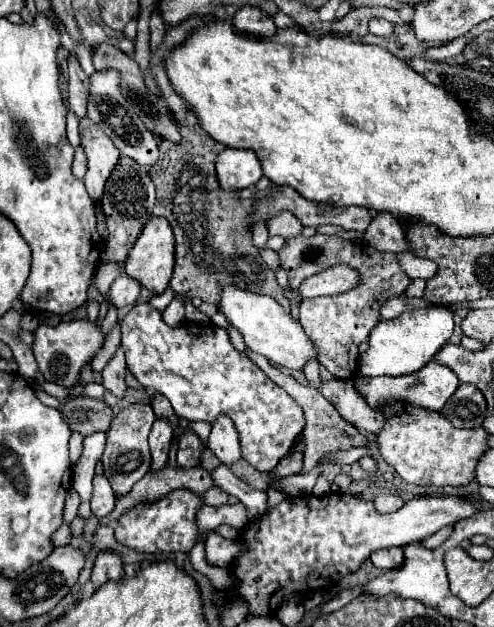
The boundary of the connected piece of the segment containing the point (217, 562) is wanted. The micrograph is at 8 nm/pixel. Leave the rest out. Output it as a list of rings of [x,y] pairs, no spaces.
[[[210,532],[206,538],[206,560],[212,566],[230,566],[234,556],[242,554],[242,550],[246,550],[244,544],[222,538],[218,532]]]

